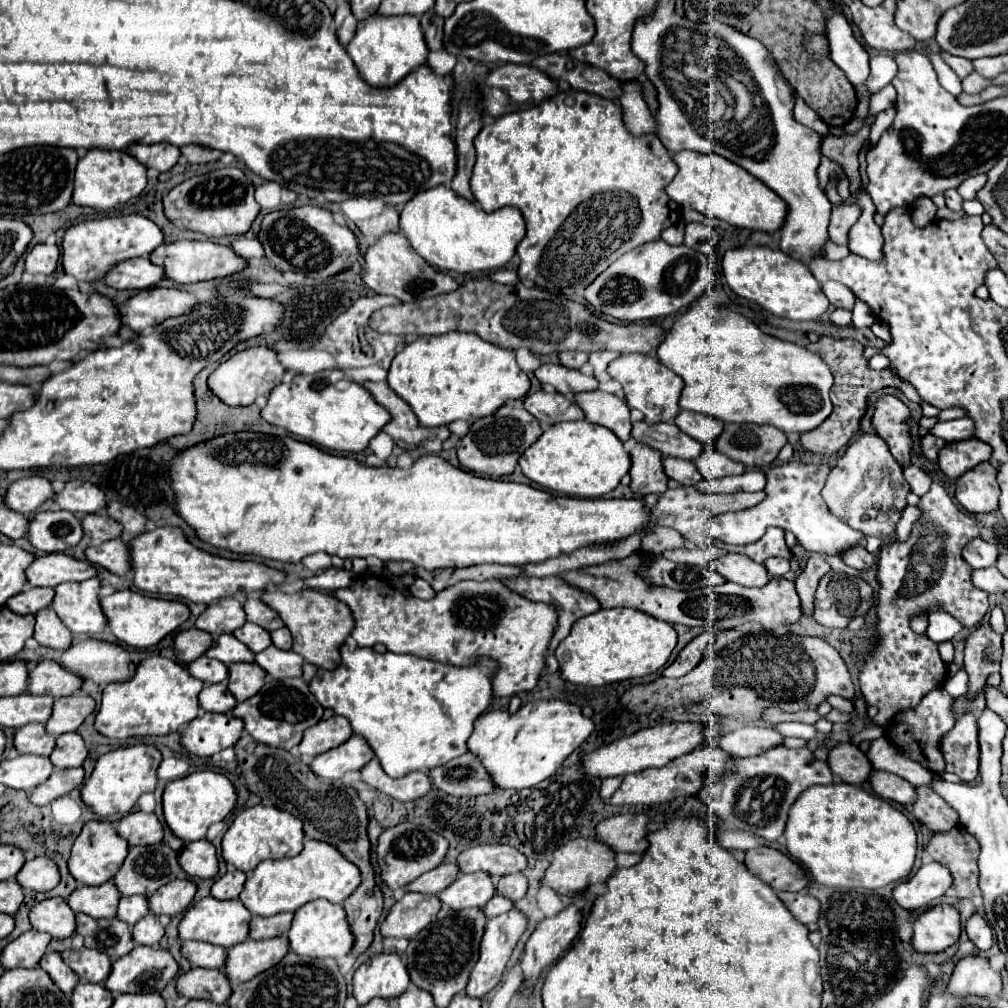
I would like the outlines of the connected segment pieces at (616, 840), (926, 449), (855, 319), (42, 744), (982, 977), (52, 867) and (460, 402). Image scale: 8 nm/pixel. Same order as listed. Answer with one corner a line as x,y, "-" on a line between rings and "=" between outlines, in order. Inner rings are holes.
625,813
603,819
597,825
597,839
609,845
615,853
643,853
649,847
647,825
649,815
645,813
=
925,435
923,439
921,439
921,453
929,459
929,461
937,461
937,453
939,453
939,449
945,445
945,441
943,439
937,439
937,437
933,437
933,435
=
857,299
855,307
852,310
852,324
855,329
863,329
863,327
871,327
875,323
875,315
869,311
869,305
865,305
863,301
=
29,723
25,727
15,729
13,747
19,753
31,753
31,755
45,755
47,757
55,747
55,739
51,739
47,735
45,725
=
971,955
957,961
947,991
959,997
977,995
993,999
999,997
1001,987
1003,987
1001,975
991,969
989,961
985,957
=
35,857
17,873
17,883
31,891
51,891
59,883
59,869
49,857
=
473,333
417,337
399,351
389,367
387,385
409,403
421,427
449,425
457,419
473,421
493,415
507,399
527,395
531,383
519,369
515,351
495,347

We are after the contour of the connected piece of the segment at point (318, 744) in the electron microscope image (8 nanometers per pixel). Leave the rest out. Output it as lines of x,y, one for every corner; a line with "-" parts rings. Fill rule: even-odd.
331,717
327,721
319,721
317,725
309,727
299,743
299,753
303,757
315,757
329,749
339,747
353,735
351,723
345,717

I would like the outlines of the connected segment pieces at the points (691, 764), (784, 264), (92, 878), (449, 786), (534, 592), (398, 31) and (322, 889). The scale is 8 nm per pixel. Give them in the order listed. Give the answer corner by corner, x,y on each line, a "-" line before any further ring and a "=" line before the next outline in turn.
703,745
687,755
681,755
677,759
673,759
671,763
667,763
665,767
659,769
645,769
641,773
633,773
627,775
623,779
623,783
619,785
619,789
613,793
611,799
607,799
605,803
609,805
655,805
655,803
667,803
673,801
677,797
687,797
687,795
697,795
703,787
703,775
707,771
715,771
719,775
725,773
725,763
727,761
735,761
735,757
727,755
725,751
713,747
713,745
=
758,245
733,248
723,255
723,273
729,287
739,297
757,301
765,311
777,317
791,321
817,321
829,307
829,301
809,267
791,259
779,249
=
89,821
81,835
75,839
71,857
69,857
69,873
81,883
81,885
101,885
117,873
121,863
125,861
129,843
117,835
117,831
111,827
111,823
105,821
=
471,753
451,759
441,767
435,767
433,771
429,771
429,777
433,787
455,797
483,795
495,791
495,785
489,781
481,761
=
517,575
517,577
499,579
499,581
505,583
511,591
517,591
517,595
521,595
521,597
525,597
525,599
529,599
529,601
549,603
549,605
555,607
555,611
557,611
557,629
555,629
555,633
553,633
553,637
551,637
551,641
549,641
549,651
551,651
551,653
553,653
553,651
557,649
557,645
569,635
571,625
573,625
577,619
581,619
581,617
585,617
585,615
591,615
591,613
595,613
595,611
601,609
601,605
597,603
595,597
591,597
591,595
587,595
587,593
583,593
583,591
571,587
571,585
567,585
567,583
565,583
563,579
559,579
559,577
541,577
541,579
537,579
537,577
=
369,15
363,19
359,29
355,31
353,41
347,45
347,53
357,65
363,79
373,87
391,87
413,69
427,61
427,45
423,39
423,31
419,25
419,17
415,15
=
305,841
303,851
291,859
269,859
259,863
251,877
245,881
245,889
239,901
251,911
251,915
271,917
283,911
297,911
309,901
327,899
331,903
343,903
361,883
359,869
349,863
333,845
323,841

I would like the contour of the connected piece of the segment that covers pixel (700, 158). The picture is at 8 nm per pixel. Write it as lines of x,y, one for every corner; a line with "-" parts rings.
695,151
673,153
673,161
677,163
679,171
667,185
667,195
671,195
671,199
679,205
717,217
735,227
759,229
767,233
775,233
777,229
781,229
787,215
785,201
743,167
731,163
717,153
703,155

